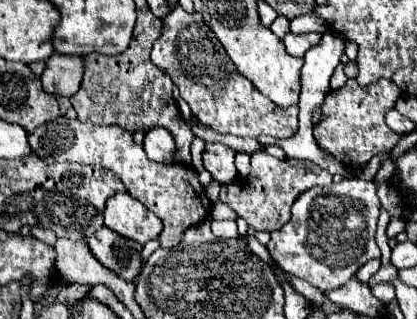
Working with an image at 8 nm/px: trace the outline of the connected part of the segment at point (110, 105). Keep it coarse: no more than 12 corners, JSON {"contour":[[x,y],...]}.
{"contour":[[163,20],[137,22],[117,56],[87,54],[81,122],[167,128],[191,164],[193,132],[151,60]]}

